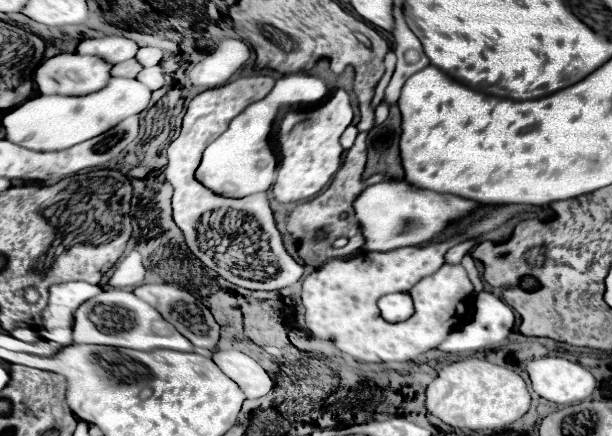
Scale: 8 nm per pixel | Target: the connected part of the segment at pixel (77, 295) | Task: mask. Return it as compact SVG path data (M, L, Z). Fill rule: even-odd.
M62 282L50 286L48 306L42 312L42 336L58 344L70 344L74 310L100 290L100 286L92 286L88 282Z

